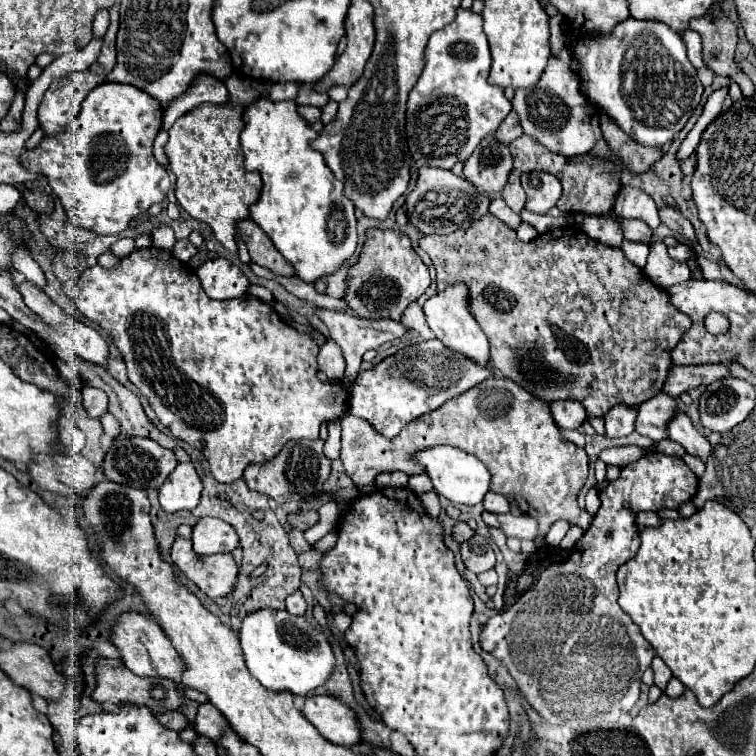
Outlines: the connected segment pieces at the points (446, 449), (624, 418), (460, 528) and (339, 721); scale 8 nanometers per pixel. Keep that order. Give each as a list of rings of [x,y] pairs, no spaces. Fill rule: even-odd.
[[[432,446],[426,450],[418,450],[412,454],[414,462],[424,468],[424,474],[430,478],[436,494],[448,498],[454,504],[468,504],[474,506],[484,500],[484,494],[490,490],[490,472],[486,466],[470,456],[468,452],[462,452],[454,446]]]
[[[614,406],[606,418],[606,438],[620,438],[634,432],[634,420],[636,420],[636,408],[634,406]]]
[[[458,522],[456,526],[454,526],[454,538],[462,544],[462,542],[466,542],[468,538],[472,538],[476,532],[466,524],[466,522]]]
[[[320,694],[306,696],[302,714],[332,744],[354,746],[360,742],[360,726],[356,714],[338,698]]]

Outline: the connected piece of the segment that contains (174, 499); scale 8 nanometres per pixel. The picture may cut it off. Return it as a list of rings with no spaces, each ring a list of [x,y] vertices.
[[[192,462],[178,464],[176,470],[166,478],[158,490],[158,500],[164,512],[194,510],[200,502],[202,482],[192,466]]]

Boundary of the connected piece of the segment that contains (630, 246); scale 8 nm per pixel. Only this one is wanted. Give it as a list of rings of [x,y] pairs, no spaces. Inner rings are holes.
[[[624,240],[622,242],[622,252],[626,254],[626,258],[630,258],[630,262],[634,262],[638,268],[642,268],[646,264],[648,258],[648,250],[650,246],[644,242],[632,242],[632,240]]]

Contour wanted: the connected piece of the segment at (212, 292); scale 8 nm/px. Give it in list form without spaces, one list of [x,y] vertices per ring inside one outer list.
[[[226,258],[208,260],[202,266],[194,268],[194,274],[200,278],[204,292],[216,300],[242,296],[250,288],[250,280],[246,278],[246,274]]]

